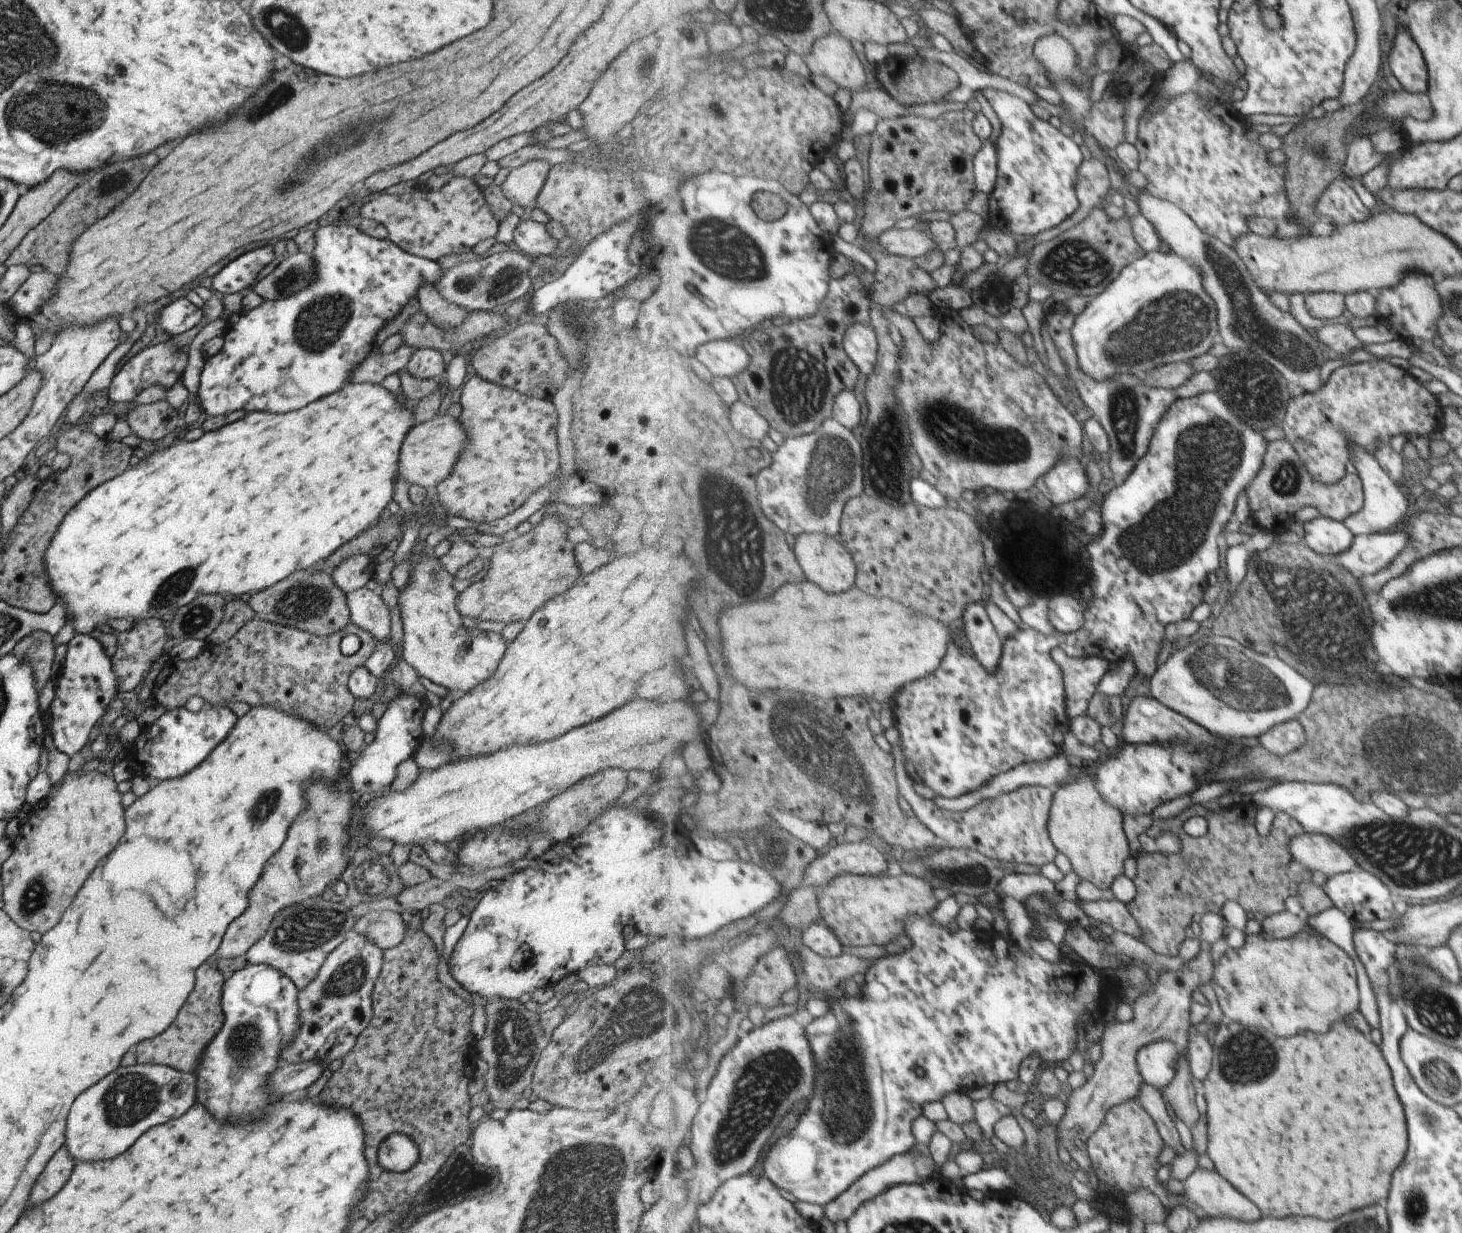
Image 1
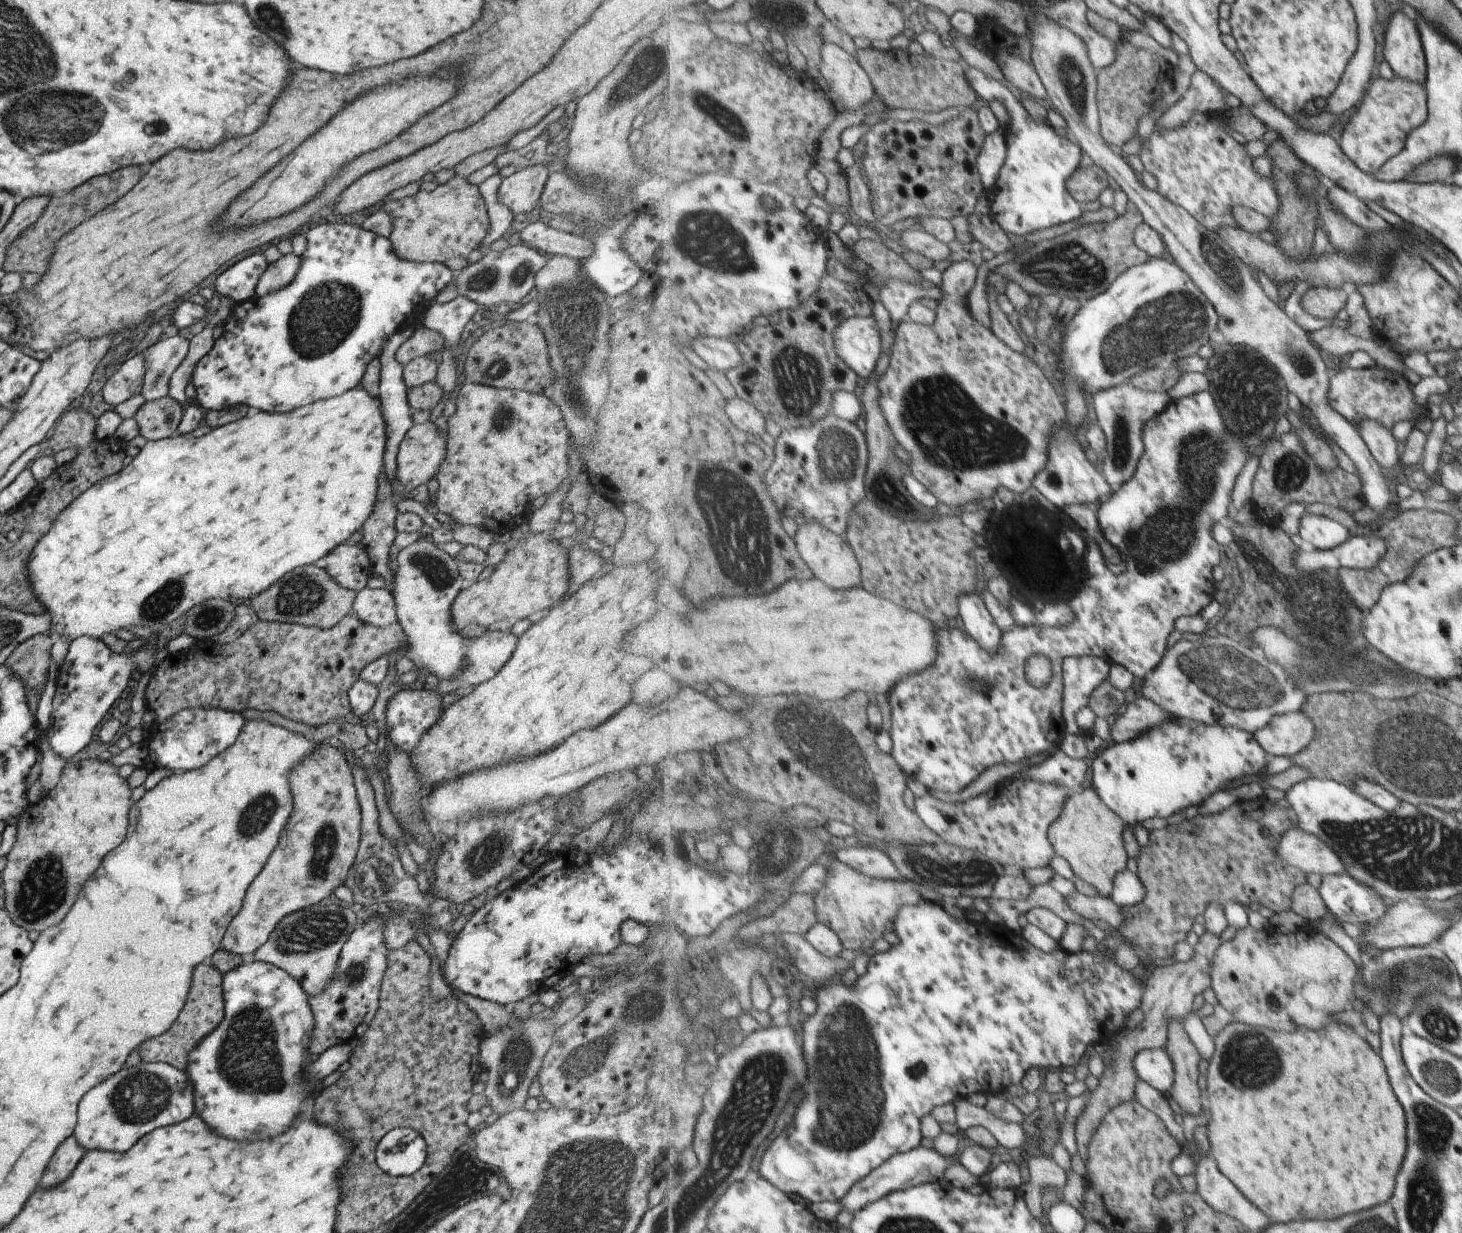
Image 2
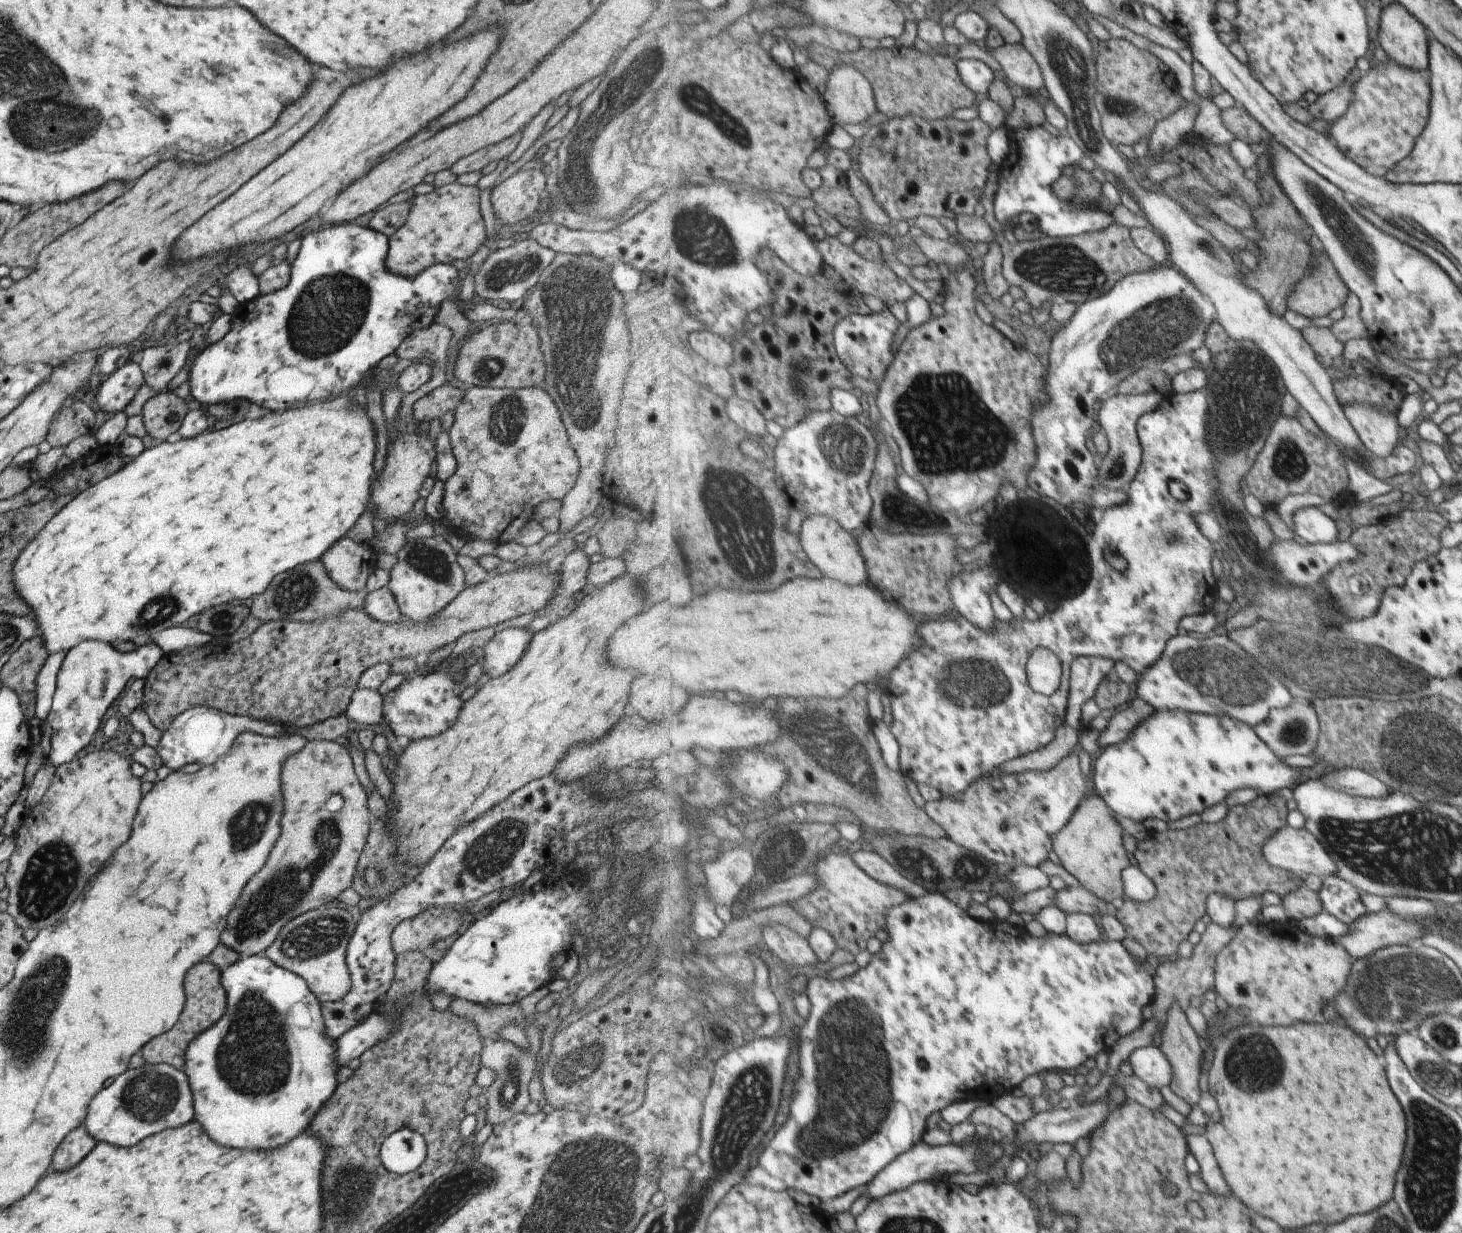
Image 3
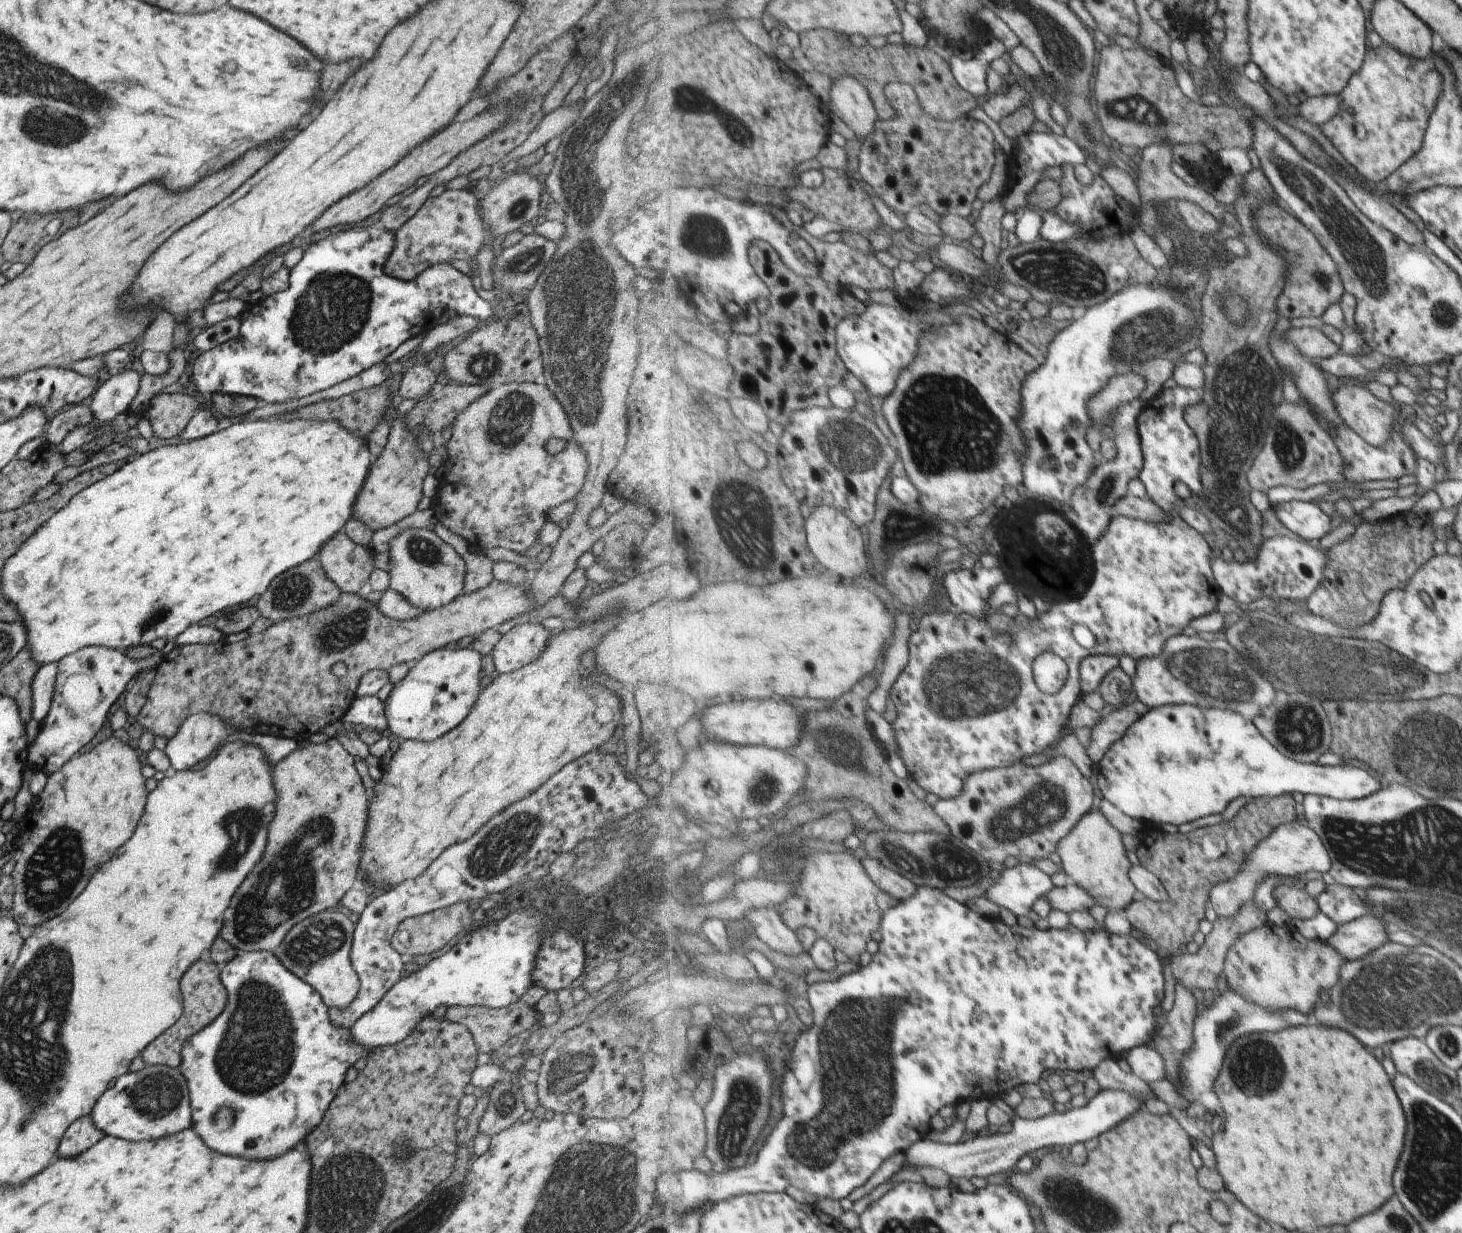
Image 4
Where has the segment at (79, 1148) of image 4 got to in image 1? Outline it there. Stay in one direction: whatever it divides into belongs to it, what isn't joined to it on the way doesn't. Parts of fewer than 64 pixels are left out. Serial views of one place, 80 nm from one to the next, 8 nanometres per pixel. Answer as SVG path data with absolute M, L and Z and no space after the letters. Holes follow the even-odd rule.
M62 1146L44 1168L38 1182L34 1184L34 1190L30 1196L34 1200L34 1204L54 1198L56 1192L67 1184L75 1164L74 1160L70 1158L70 1154L66 1154L66 1146Z

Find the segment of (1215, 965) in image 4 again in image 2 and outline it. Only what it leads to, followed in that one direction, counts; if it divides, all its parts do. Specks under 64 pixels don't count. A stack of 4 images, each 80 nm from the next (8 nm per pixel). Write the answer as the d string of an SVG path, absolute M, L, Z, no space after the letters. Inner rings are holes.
M1207 932L1201 936L1197 945L1197 954L1188 962L1177 962L1172 966L1160 966L1151 971L1147 984L1146 995L1142 1002L1142 1012L1145 1019L1140 1026L1134 1029L1124 1028L1110 1040L1112 1058L1099 1078L1099 1086L1090 1091L1089 1101L1082 1114L1077 1119L1075 1130L1075 1143L1078 1156L1086 1165L1089 1158L1089 1147L1095 1138L1106 1116L1122 1104L1136 1099L1136 1090L1141 1077L1135 1066L1138 1054L1145 1049L1167 1048L1170 1042L1170 1024L1172 1020L1185 1022L1186 1018L1194 1012L1194 1004L1198 994L1204 994L1208 988L1213 988L1213 967L1217 953L1223 946L1222 938L1218 934Z

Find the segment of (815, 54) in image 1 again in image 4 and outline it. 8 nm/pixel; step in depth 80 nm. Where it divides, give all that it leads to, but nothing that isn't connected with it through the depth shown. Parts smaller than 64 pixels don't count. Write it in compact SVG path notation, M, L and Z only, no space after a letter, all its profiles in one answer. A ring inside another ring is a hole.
M855 72L835 80L830 102L834 112L854 130L856 138L864 142L876 130L879 112L865 84L860 84Z

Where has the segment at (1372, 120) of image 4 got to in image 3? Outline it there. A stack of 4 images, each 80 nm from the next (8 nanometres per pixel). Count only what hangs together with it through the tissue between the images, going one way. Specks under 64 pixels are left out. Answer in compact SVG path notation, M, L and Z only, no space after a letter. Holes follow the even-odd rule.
M1371 59L1358 80L1353 84L1352 102L1346 114L1330 126L1331 139L1345 155L1363 170L1376 177L1384 177L1398 162L1412 152L1414 142L1430 119L1430 73L1420 69L1411 69L1388 59Z

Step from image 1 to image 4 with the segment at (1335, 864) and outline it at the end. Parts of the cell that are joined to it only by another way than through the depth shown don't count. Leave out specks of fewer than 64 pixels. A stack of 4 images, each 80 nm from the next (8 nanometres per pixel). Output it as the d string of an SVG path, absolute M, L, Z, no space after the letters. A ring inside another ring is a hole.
M1290 822L1277 829L1268 840L1262 842L1250 856L1250 862L1232 881L1225 881L1214 888L1211 904L1219 917L1234 918L1241 913L1242 908L1249 904L1262 882L1270 876L1298 876L1299 874L1323 877L1333 868L1329 848L1320 834L1306 822Z

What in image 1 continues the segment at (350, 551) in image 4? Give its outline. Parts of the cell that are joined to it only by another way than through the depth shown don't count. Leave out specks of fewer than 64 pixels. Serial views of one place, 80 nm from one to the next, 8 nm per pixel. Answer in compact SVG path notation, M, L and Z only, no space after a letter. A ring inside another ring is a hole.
M356 554L343 560L332 572L333 582L344 593L354 592L366 587L374 577L374 564L366 554Z

